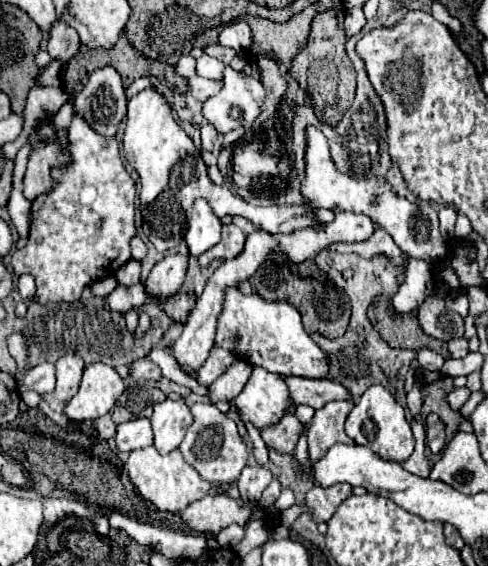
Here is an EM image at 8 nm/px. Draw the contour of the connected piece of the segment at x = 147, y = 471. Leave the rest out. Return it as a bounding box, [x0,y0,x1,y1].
[125,446,211,512]

